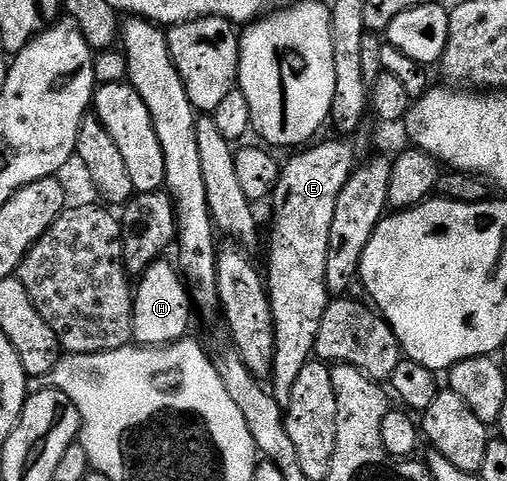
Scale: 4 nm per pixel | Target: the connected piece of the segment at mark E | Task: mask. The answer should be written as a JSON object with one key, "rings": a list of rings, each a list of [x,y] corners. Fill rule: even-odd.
{"rings":[[[323,141],[291,158],[281,171],[285,199],[275,219],[273,247],[269,255],[267,290],[276,325],[275,365],[271,390],[279,407],[286,411],[291,389],[299,373],[316,352],[319,326],[331,296],[326,281],[327,253],[330,251],[331,222],[339,193],[358,166],[357,149],[351,141]]]}

